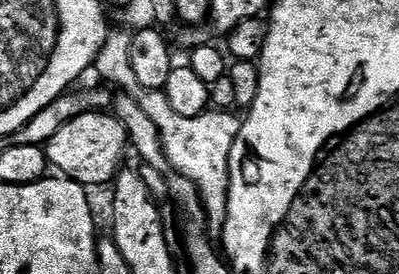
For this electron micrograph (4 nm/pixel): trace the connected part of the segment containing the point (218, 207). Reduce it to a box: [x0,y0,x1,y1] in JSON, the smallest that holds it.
[93,29,242,231]

